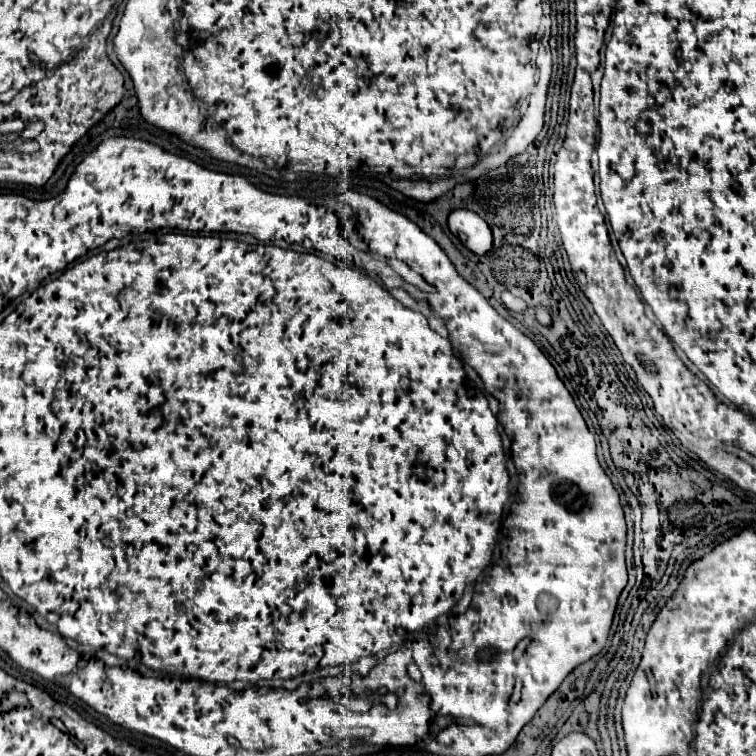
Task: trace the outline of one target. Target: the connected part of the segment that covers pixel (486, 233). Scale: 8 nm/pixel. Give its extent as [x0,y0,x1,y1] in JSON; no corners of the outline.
[448,208,492,256]

